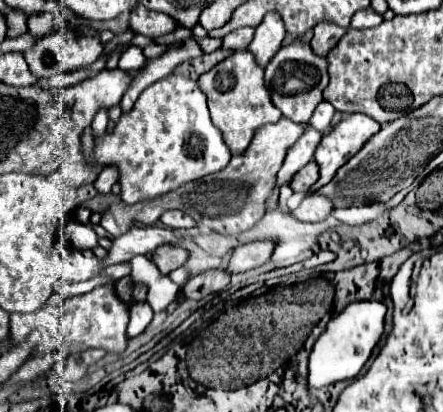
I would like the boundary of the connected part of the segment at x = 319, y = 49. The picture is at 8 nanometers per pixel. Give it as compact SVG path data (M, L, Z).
M318 23L318 27L314 27L314 37L310 41L312 49L316 55L328 55L330 49L344 37L346 29L344 27L334 27L334 23Z

